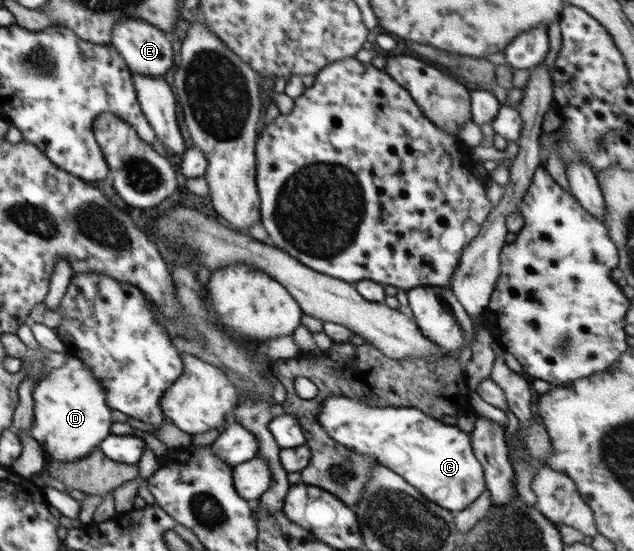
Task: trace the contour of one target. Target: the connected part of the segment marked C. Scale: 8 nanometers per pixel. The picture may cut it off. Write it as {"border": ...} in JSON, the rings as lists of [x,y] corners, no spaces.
{"border":[[[331,396],[319,408],[323,430],[345,448],[372,455],[407,480],[433,503],[458,512],[487,490],[484,469],[473,453],[471,435],[429,417],[414,406],[370,406],[350,397]]]}

